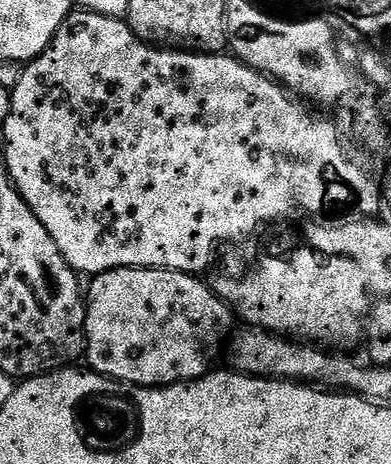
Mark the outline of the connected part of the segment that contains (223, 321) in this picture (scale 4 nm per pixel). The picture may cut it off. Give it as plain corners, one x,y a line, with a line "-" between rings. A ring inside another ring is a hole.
118,268
108,272
100,272
90,281
91,289
85,292
87,305
87,326
85,329
85,360
88,360
90,371
99,372
108,376
110,380
118,380
121,384
140,384
143,388
162,388
164,384
183,384
186,380
202,380
212,371
211,363
219,352
219,347
224,347
225,338
233,332
231,320
233,313
230,304
219,297
210,283
202,284
198,275
190,272
170,272
167,268

